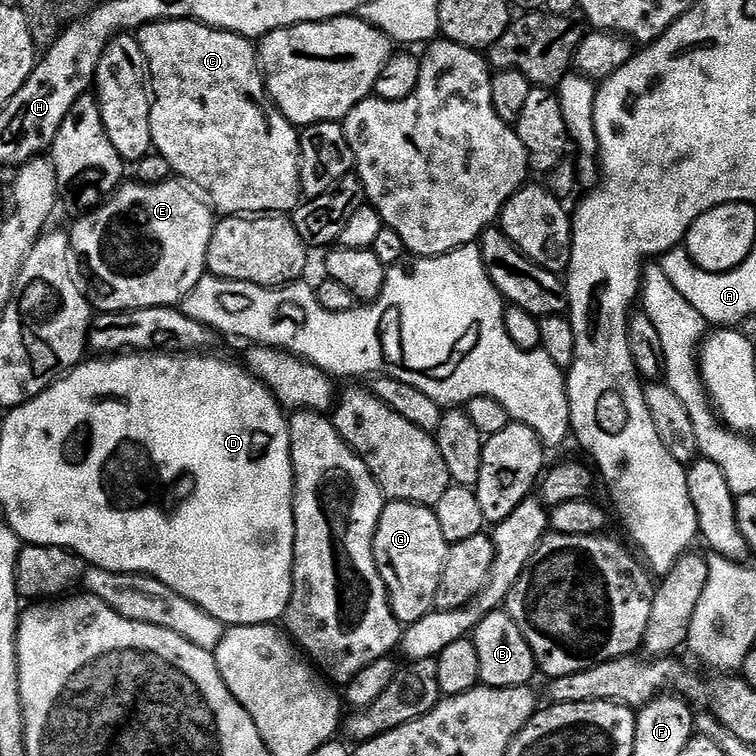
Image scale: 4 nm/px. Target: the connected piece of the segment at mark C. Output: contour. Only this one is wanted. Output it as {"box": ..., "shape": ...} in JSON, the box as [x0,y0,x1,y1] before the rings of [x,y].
{"box":[135,18,302,216],"shape":[[[191,18],[186,20],[157,20],[155,24],[147,24],[139,28],[135,33],[135,38],[142,46],[146,76],[150,81],[150,99],[152,101],[150,106],[150,134],[152,135],[152,146],[159,156],[166,158],[166,162],[170,162],[173,173],[181,181],[191,185],[197,193],[205,192],[205,194],[200,194],[206,197],[207,203],[217,213],[224,216],[291,213],[302,200],[299,176],[301,133],[298,131],[297,125],[287,120],[276,109],[276,105],[272,103],[272,97],[269,96],[268,90],[264,86],[264,73],[260,71],[257,45],[247,36],[239,36],[237,32],[224,32],[220,28],[211,28],[209,24],[201,24],[199,20]]]}

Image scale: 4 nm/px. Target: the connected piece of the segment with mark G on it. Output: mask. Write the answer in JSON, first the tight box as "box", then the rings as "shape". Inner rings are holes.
{"box":[372,501,450,626],"shape":[[[389,501],[379,518],[372,544],[376,566],[398,622],[407,626],[418,622],[418,618],[426,618],[426,614],[435,609],[434,594],[438,594],[442,566],[446,566],[446,554],[450,547],[446,538],[442,538],[442,526],[435,511],[420,504]]]}

